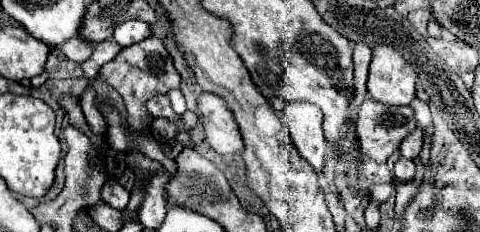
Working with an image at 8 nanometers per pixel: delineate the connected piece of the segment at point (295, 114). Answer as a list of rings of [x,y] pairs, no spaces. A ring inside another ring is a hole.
[[[288,101],[284,117],[288,121],[288,129],[296,149],[314,167],[314,171],[320,173],[328,151],[324,131],[322,131],[320,107],[308,101],[296,101],[296,103]]]

